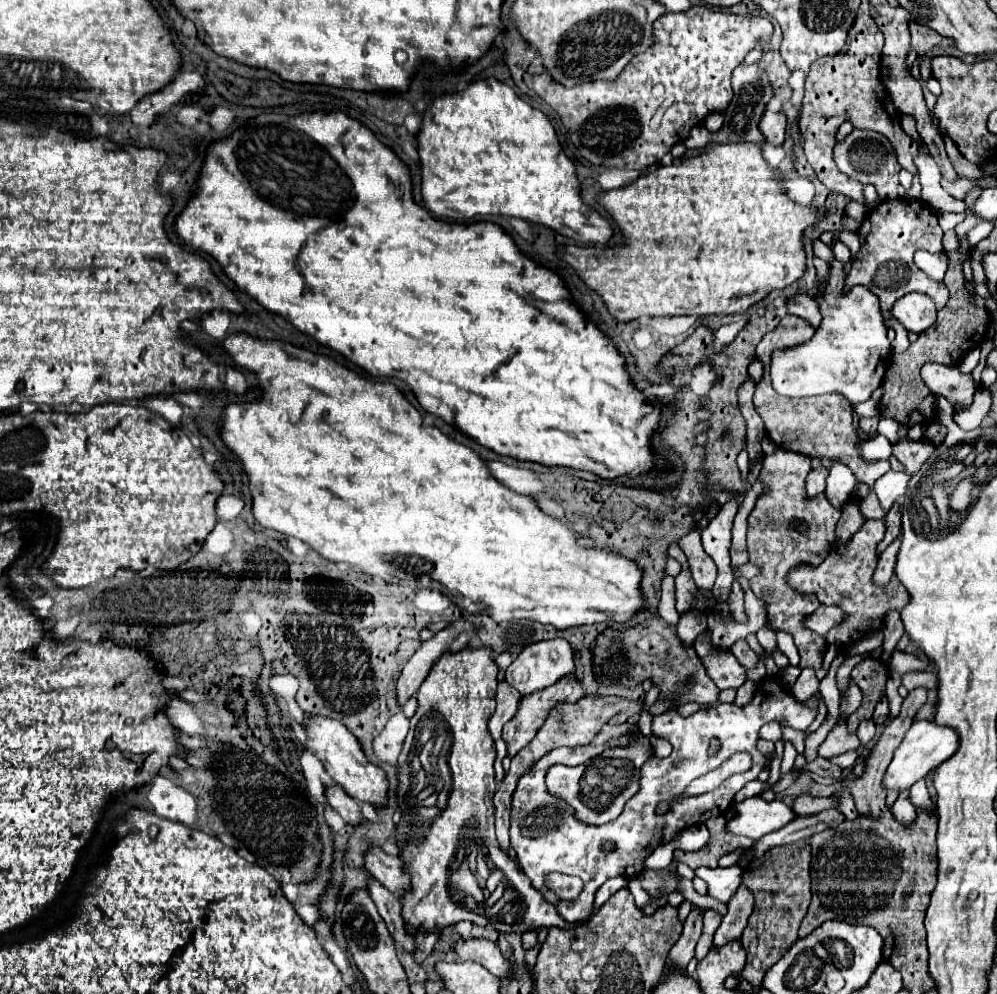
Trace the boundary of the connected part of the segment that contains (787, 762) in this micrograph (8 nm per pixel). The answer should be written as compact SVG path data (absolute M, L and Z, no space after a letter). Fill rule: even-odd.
M787 742L787 744L785 744L785 752L783 752L783 764L781 764L781 774L789 772L789 770L793 768L795 756L797 756L797 752L795 752L793 744L789 744L789 742Z

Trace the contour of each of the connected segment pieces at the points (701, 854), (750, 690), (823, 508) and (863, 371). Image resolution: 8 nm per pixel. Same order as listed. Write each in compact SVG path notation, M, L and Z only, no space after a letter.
M717 816L717 818L711 818L705 822L705 826L709 828L711 832L711 840L701 848L701 850L695 850L695 852L683 852L683 850L677 850L675 852L675 862L683 862L687 864L691 870L697 870L699 866L707 866L707 868L717 868L717 860L729 852L733 852L735 848L743 846L743 848L749 848L755 844L755 840L747 838L747 836L735 836L731 832L725 830L725 816Z
M747 680L737 690L736 698L733 703L739 707L745 706L752 700L755 694L755 690L756 690L756 683Z
M785 448L763 458L758 480L765 484L763 494L757 498L747 530L749 562L761 566L761 574L751 580L751 590L767 604L767 620L775 630L791 632L801 656L801 668L819 668L821 648L825 640L803 626L803 618L819 608L815 594L797 594L787 584L788 572L801 562L818 566L835 544L835 524L841 518L841 508L835 508L825 494L809 500L805 496L805 478L809 474L809 458Z
M835 260L831 264L831 278L825 296L815 298L823 314L819 330L809 342L773 354L771 380L775 392L781 396L801 398L837 392L845 396L854 409L859 402L867 402L873 390L881 386L887 364L891 364L891 342L887 338L879 300L863 286L853 286L847 294L841 294L843 286L843 264Z

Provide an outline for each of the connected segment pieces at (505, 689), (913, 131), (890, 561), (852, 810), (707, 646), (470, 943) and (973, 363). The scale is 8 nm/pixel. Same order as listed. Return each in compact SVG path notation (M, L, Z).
M507 682L499 684L497 688L497 710L495 714L491 716L487 726L488 730L494 740L501 738L502 727L505 725L505 722L509 722L515 712L517 712L517 706L521 702L521 696L515 688L511 688Z
M901 116L901 126L903 126L903 130L905 130L913 140L921 142L921 136L919 136L919 132L917 132L917 128L915 128L915 118L913 118L913 116Z
M899 540L891 542L891 544L887 546L887 550L881 554L879 564L877 564L877 570L875 570L875 574L873 574L873 582L875 582L875 584L883 586L883 584L887 584L887 582L891 580L893 570L895 570L897 552L899 552Z
M841 790L841 794L837 796L837 800L839 800L839 810L845 814L845 818L847 820L853 820L855 816L861 816L859 812L857 812L857 808L855 808L855 804L853 804L853 798L851 798L851 794L847 792L847 790Z
M707 630L695 642L695 652L703 660L709 678L715 682L719 690L727 690L727 688L737 690L745 682L745 668L737 662L737 658L731 652L715 650L709 642Z
M469 938L455 944L455 954L461 960L473 960L485 966L495 976L511 976L511 962L501 954L495 942L485 938Z
M979 347L973 348L973 350L969 350L967 354L960 360L957 368L961 370L961 372L971 373L973 369L977 366L980 360L981 351Z

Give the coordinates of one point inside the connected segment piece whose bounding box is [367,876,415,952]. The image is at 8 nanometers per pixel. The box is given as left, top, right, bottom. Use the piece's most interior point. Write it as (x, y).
(388, 904)

